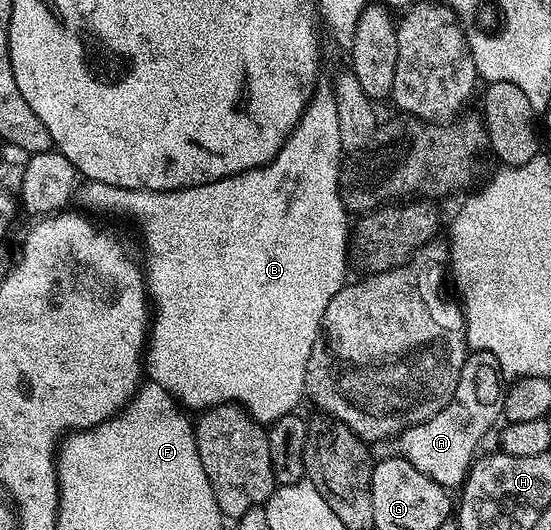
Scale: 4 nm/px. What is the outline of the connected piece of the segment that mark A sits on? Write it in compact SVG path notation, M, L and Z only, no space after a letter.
M478 348L473 352L466 356L459 371L459 383L448 403L438 413L431 415L431 419L403 430L399 438L400 456L405 457L415 471L423 471L427 479L435 479L435 483L450 491L460 490L464 485L469 468L482 448L481 440L488 435L497 417L499 421L502 416L501 368L497 366L495 355L491 355L487 349Z

